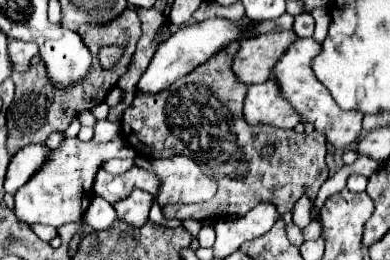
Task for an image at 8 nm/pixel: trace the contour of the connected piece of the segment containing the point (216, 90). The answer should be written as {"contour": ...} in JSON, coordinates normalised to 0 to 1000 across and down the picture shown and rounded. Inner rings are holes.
{"contour":[[[587,165],[577,188],[556,196],[546,219],[536,219],[521,250],[495,265],[485,288],[474,288],[459,319],[444,319],[444,335],[403,358],[403,365],[346,365],[336,412],[321,419],[310,458],[310,512],[326,535],[326,550],[341,550],[341,573],[356,596],[418,612],[433,596],[474,596],[500,612],[531,673],[546,673],[562,704],[556,750],[531,781],[505,788],[454,788],[454,796],[423,796],[418,827],[423,842],[562,842],[587,827],[628,827],[644,812],[664,773],[695,773],[710,788],[710,812],[741,819],[751,788],[767,773],[767,758],[782,742],[797,773],[808,773],[818,719],[838,696],[844,658],[833,635],[833,527],[813,504],[803,512],[762,512],[756,496],[710,496],[690,481],[638,481],[623,450],[623,396],[633,365],[628,319],[608,304],[597,281],[597,219],[613,196],[613,165]],[[679,550],[705,558],[705,588],[690,612],[664,604],[664,573]]]}

